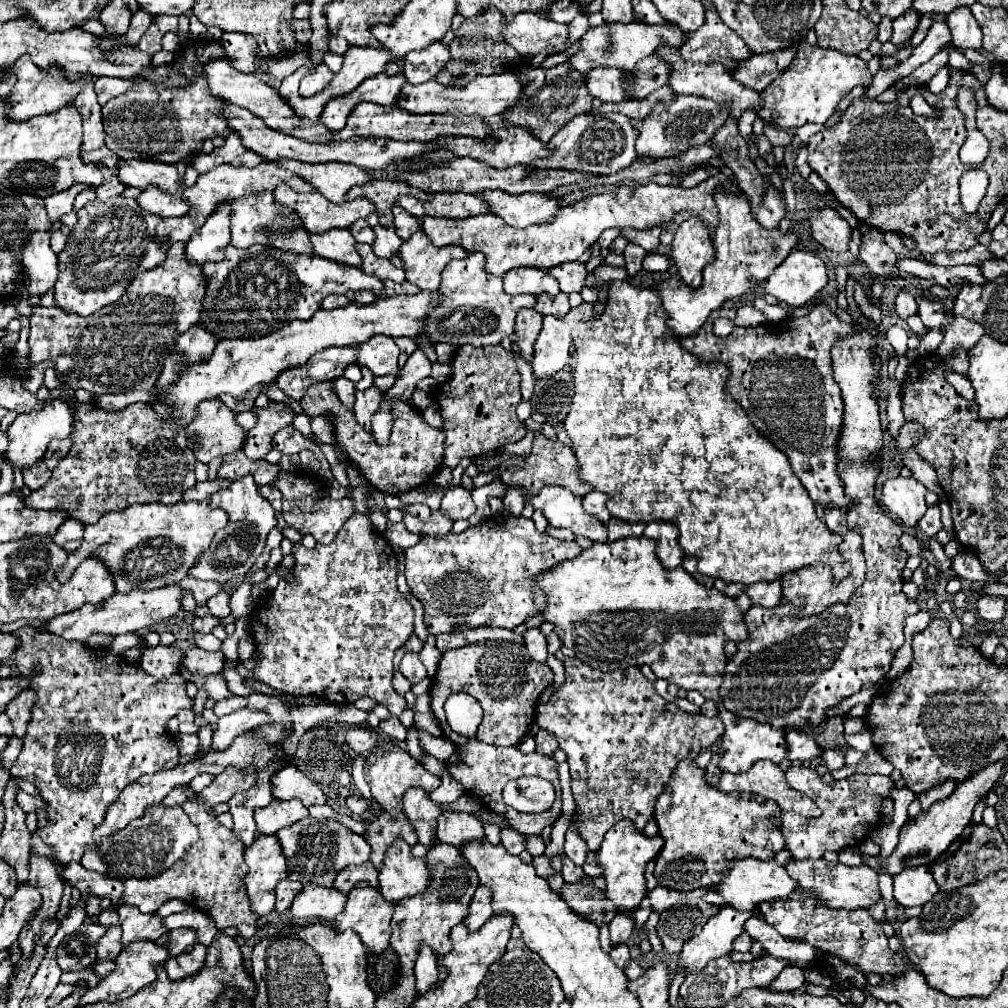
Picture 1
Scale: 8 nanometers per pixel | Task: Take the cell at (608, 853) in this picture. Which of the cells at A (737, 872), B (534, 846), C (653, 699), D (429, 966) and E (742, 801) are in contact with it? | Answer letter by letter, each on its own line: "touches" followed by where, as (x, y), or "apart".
A: apart
B: apart
C: touches (614, 825)
D: apart
E: touches (664, 843)

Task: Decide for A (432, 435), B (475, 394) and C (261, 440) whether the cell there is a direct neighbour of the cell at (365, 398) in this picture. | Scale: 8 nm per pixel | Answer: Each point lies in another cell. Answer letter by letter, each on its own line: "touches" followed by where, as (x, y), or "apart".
A: touches (358, 423)
B: apart
C: apart

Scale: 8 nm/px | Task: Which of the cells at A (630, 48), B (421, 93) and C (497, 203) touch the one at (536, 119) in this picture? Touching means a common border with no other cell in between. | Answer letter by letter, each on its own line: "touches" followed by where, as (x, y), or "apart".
A: touches (571, 68)
B: touches (521, 94)
C: apart

